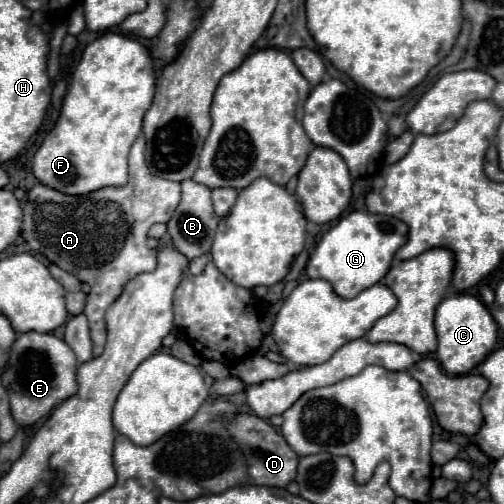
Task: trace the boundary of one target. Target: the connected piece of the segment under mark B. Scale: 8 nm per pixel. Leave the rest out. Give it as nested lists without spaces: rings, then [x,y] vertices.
[[[192,179],[182,181],[180,185],[182,185],[182,199],[180,199],[172,219],[168,221],[168,233],[170,233],[174,247],[180,253],[184,253],[188,259],[192,259],[192,257],[198,257],[198,255],[210,251],[220,217],[214,213],[214,207],[212,207],[212,199],[210,199],[212,189],[208,189],[206,185],[200,185]]]

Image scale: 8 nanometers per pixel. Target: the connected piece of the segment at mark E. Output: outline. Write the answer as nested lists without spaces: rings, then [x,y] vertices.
[[[22,333],[12,345],[10,361],[2,373],[2,383],[10,393],[10,409],[14,421],[18,425],[34,425],[38,419],[46,417],[60,401],[72,397],[78,389],[76,365],[76,355],[62,339],[50,333]]]

